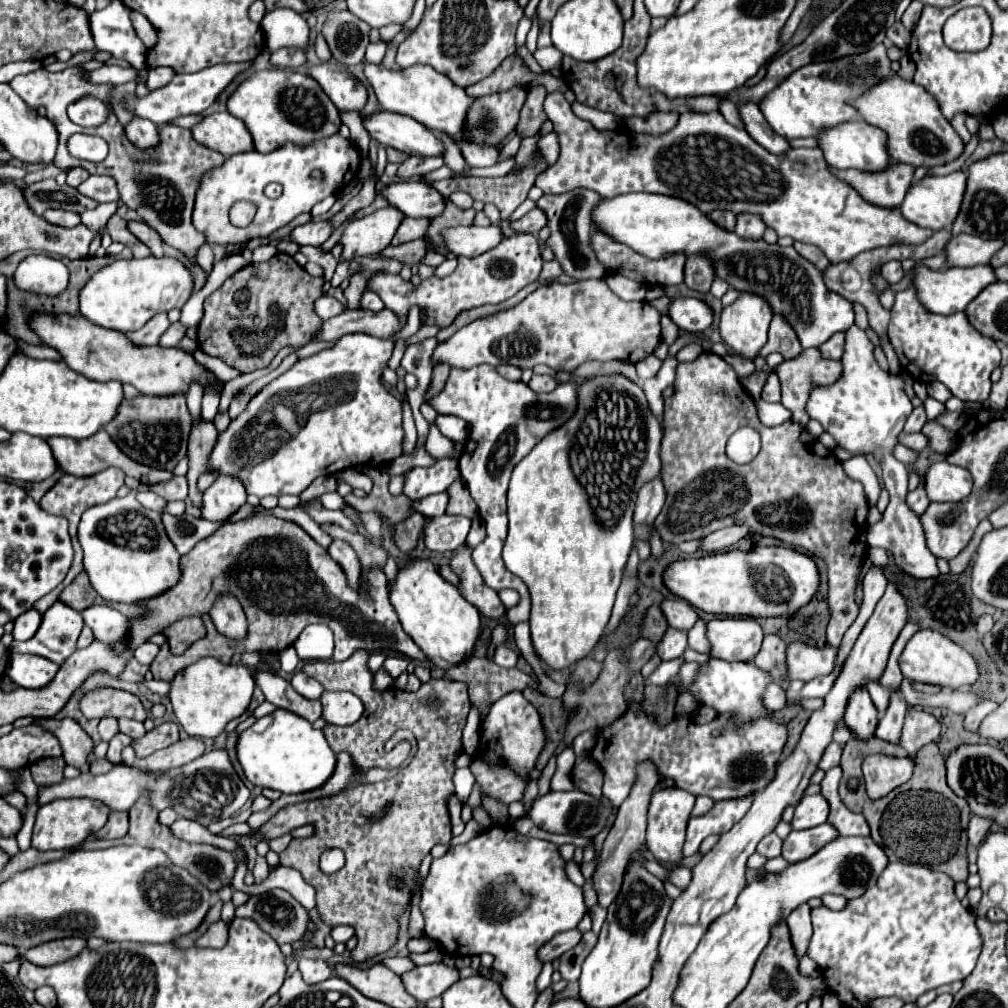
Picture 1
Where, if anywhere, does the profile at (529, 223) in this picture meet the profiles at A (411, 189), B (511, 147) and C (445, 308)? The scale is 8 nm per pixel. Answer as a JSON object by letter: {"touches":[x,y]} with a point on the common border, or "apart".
{"A":"apart","B":"apart","C":{"touches":[527,233]}}

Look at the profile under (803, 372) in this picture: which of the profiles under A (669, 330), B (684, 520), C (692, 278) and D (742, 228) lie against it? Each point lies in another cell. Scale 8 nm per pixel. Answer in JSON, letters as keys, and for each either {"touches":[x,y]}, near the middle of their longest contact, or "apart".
{"A":"apart","B":{"touches":[798,423]},"C":"apart","D":"apart"}

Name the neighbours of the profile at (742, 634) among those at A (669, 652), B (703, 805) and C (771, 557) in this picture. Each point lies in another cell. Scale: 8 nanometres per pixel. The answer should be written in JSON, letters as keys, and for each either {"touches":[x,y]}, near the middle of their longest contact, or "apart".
{"A":"apart","B":"apart","C":{"touches":[733,616]}}

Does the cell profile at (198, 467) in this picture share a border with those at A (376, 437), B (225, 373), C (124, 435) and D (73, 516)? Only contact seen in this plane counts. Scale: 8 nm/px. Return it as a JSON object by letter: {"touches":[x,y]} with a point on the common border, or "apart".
{"A":{"touches":[211,451]},"B":"apart","C":{"touches":[188,438]},"D":"apart"}

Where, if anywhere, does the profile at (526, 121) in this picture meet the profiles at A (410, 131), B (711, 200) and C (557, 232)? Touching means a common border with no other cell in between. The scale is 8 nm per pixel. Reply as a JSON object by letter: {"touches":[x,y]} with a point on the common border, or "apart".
{"A":"apart","B":{"touches":[543,107]},"C":"apart"}

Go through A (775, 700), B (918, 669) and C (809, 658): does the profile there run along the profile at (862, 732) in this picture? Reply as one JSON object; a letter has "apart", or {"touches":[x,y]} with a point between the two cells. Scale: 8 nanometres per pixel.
{"A":"apart","B":"apart","C":"apart"}

